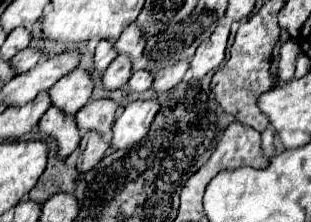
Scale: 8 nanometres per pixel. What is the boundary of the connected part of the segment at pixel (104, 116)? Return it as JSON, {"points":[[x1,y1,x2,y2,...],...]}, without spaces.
{"points":[[98,99,98,101,86,103,86,107,76,113,76,121,78,121,78,127,82,133,98,131,102,137,110,139,112,123,116,119,116,111,118,111,116,101]]}

